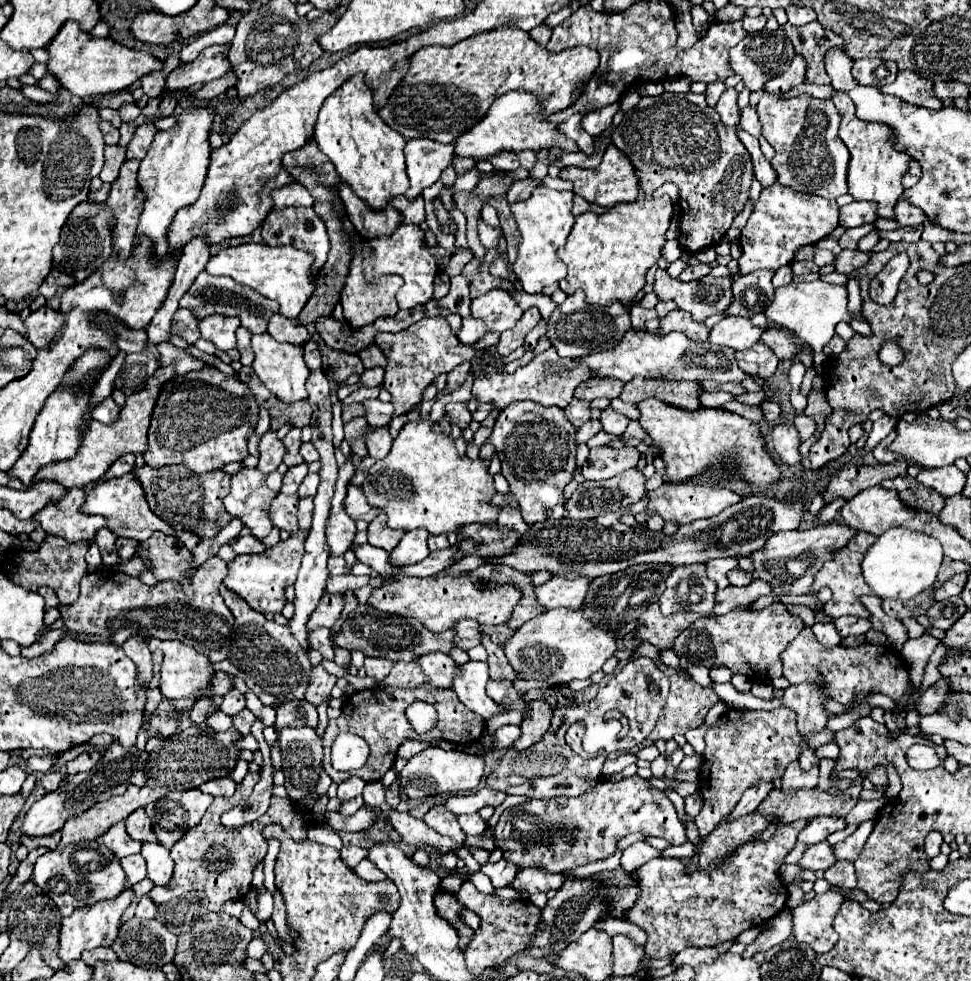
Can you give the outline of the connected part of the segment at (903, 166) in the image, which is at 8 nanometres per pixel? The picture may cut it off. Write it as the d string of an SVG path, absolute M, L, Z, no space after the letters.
M835 92L835 96L831 98L841 114L841 128L839 128L839 136L845 142L845 146L849 148L851 160L849 160L849 170L847 170L847 186L849 186L849 194L853 196L853 200L871 200L877 204L877 216L879 218L895 218L895 204L903 194L903 186L901 186L901 178L907 172L907 164L911 162L911 158L907 154L899 154L893 148L891 142L891 130L885 124L869 124L863 122L859 118L855 118L855 106L849 100L849 96Z

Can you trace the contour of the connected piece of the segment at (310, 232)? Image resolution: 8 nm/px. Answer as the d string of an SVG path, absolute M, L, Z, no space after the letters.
M283 208L271 210L261 224L263 242L269 246L293 244L315 254L312 274L321 269L321 258L329 254L329 236L323 220L313 208Z

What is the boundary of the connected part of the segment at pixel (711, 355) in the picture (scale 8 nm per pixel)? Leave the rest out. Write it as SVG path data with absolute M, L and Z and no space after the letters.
M629 330L621 338L617 348L585 356L581 362L597 370L597 376L613 376L619 378L621 382L629 382L635 376L665 378L665 380L713 380L719 384L753 378L747 372L741 372L733 348L717 348L711 342L693 342L687 336L681 336L679 332L657 336L653 332Z

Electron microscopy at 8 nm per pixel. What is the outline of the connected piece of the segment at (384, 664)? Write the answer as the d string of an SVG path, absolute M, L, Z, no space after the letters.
M365 658L365 672L367 672L367 676L373 676L377 680L385 678L391 668L393 668L393 662L387 660L387 658Z

